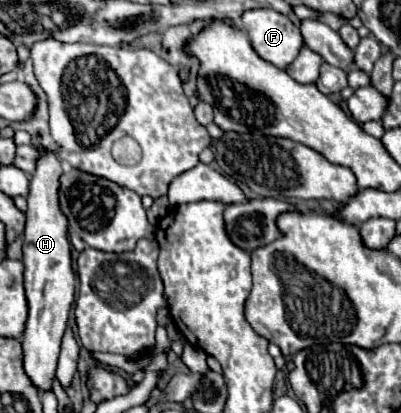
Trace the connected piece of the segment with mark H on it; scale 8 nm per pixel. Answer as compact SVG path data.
M43 151L37 161L27 197L27 225L23 233L23 265L25 265L25 295L29 317L21 337L23 371L37 391L51 391L61 349L61 339L67 329L69 311L75 299L75 273L71 269L71 243L67 239L67 219L59 209L59 177L61 163L57 155Z

